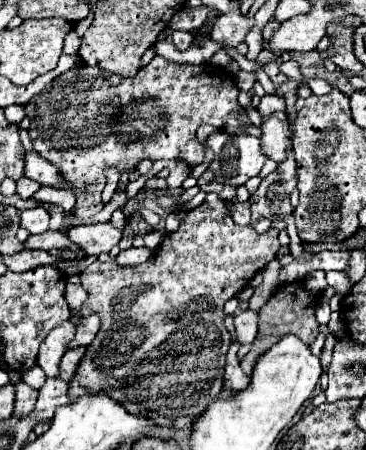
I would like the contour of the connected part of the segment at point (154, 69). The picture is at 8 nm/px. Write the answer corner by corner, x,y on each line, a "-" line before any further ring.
156,55
132,79
114,77
108,71
86,65
74,71
66,71
64,75
54,79
26,105
26,115
30,117
28,133
34,149
52,165
56,165
60,175
72,185
72,192
76,195
74,215
88,219
102,209
101,194
106,185
108,167
118,167
122,173
132,173
144,159
182,159
190,165
200,165
204,161
204,149
196,139
196,129
200,125
208,123
214,127
224,127
226,115
230,111
240,111
242,121
250,123
236,97
238,87
234,79
222,67
214,65
212,69
208,65
180,65

